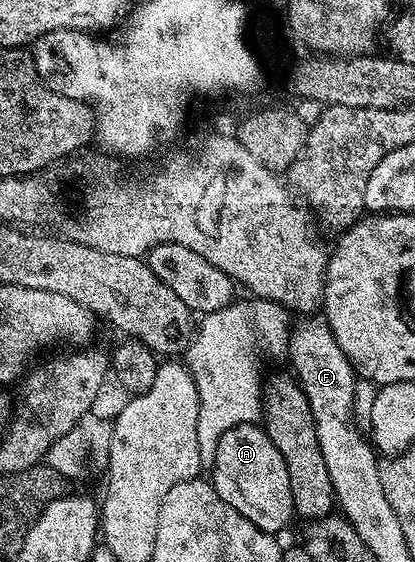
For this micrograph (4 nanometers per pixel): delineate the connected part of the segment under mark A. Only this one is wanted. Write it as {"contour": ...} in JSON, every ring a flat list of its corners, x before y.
{"contour":[[240,422,238,426,232,426,227,432,223,432,223,436,217,441,212,458,218,472,237,489,222,489,221,499,231,508,238,510,244,518,251,520,251,524,275,536,279,528,294,521,289,466,283,460,279,448,275,448,264,425]]}

